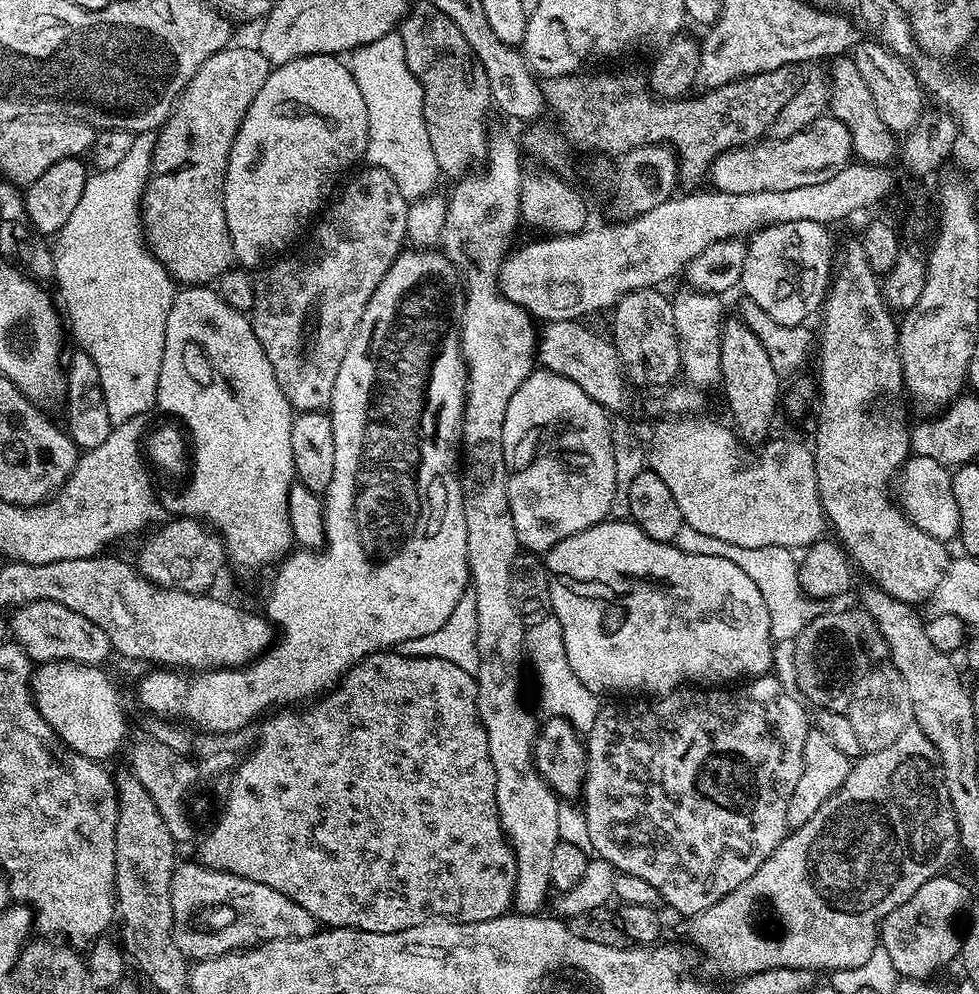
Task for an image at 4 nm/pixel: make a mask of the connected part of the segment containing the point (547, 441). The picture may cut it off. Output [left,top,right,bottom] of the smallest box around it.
[502,370,617,554]

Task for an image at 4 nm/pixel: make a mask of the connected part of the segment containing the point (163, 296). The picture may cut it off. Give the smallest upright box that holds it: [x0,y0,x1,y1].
[52,132,178,426]

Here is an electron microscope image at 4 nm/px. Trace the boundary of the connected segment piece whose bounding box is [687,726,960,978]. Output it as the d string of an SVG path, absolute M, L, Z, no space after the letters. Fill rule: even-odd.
M915 726L907 728L902 730L902 734L898 734L898 738L894 738L894 742L890 742L890 746L886 746L886 750L864 752L853 763L846 782L842 782L839 790L826 802L822 802L822 806L818 806L818 810L815 812L814 818L810 818L810 822L791 829L784 837L784 841L770 854L770 858L766 858L766 862L762 862L762 866L758 866L758 870L754 870L754 874L750 874L750 878L746 878L746 882L742 882L742 886L738 886L738 890L730 890L730 894L726 894L726 898L714 902L714 906L710 906L710 910L702 910L702 914L691 917L687 921L688 936L709 956L708 972L712 976L743 978L750 974L758 974L762 970L778 970L779 968L806 970L814 974L819 974L819 972L831 974L838 970L846 970L850 966L862 966L862 962L866 962L866 958L870 958L870 954L874 954L874 950L878 947L880 927L886 914L890 914L890 910L898 910L898 906L902 906L902 902L906 902L911 896L918 894L918 890L922 886L926 886L926 882L930 882L930 878L941 875L947 869L944 867L951 862L952 855L958 852L959 843L960 831L954 818L954 806L950 806L950 794L944 785L944 771L940 768L938 750L934 750L934 742L930 742L930 738L926 738L926 734L920 728ZM763 900L769 900L773 910L776 911L776 920L780 923L781 928L781 932L777 936L763 936L752 925L752 915L755 914L756 907Z

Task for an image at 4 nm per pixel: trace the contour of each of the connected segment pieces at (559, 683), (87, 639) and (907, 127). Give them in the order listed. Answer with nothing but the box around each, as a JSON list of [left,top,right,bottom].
[[524,614,602,730],[10,600,112,665],[854,38,926,134]]

